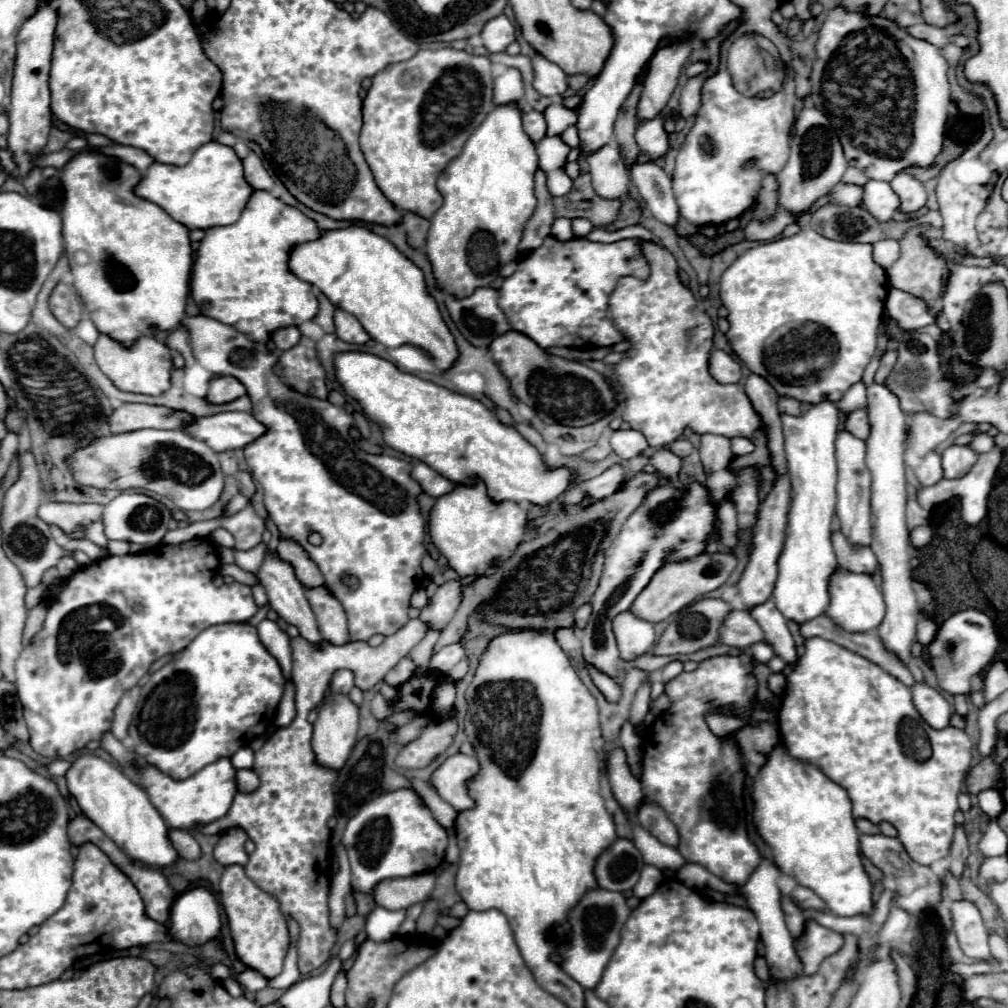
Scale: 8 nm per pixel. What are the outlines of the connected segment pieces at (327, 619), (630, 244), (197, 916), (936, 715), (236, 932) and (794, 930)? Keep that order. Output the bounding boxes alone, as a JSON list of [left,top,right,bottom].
[[305,587,349,645],[499,235,649,349],[169,887,221,949],[913,683,951,729],[219,865,289,979],[783,897,805,939]]

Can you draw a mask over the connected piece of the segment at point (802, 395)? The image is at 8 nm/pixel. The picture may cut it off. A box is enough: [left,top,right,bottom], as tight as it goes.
[721,217,889,403]

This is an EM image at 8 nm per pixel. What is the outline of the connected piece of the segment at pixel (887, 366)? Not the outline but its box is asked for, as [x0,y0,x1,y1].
[875,351,897,381]

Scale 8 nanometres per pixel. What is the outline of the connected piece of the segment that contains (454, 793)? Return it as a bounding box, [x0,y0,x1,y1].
[431,753,479,811]

